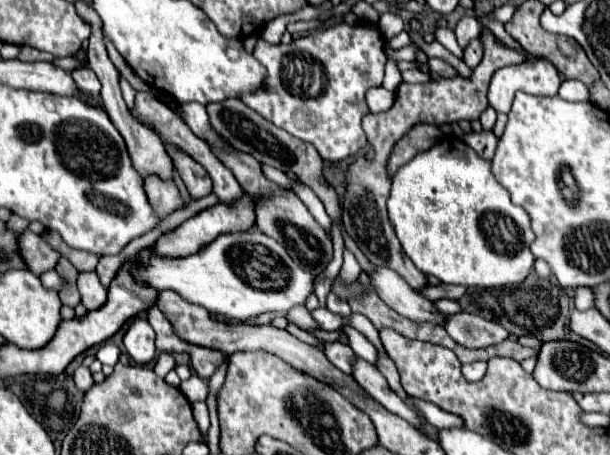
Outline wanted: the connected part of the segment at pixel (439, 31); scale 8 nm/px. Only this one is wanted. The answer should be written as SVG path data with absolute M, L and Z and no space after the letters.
M438 26L436 28L436 32L434 32L434 38L444 46L444 48L448 48L454 56L458 56L458 58L462 58L462 48L458 46L458 42L456 42L456 36L454 36L454 32L450 30L450 28L444 28L444 26Z

